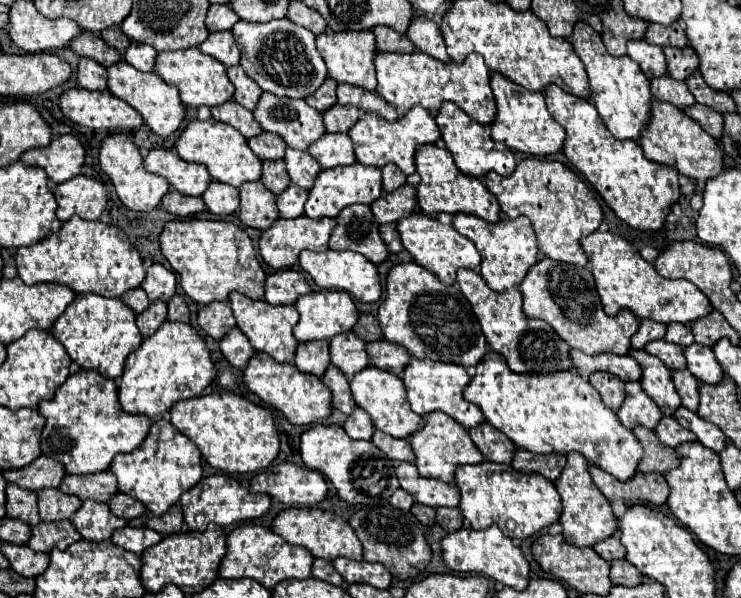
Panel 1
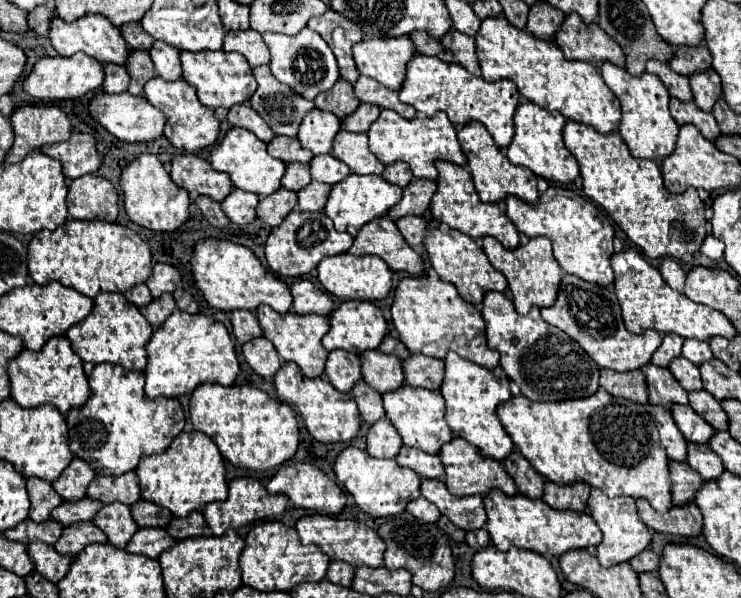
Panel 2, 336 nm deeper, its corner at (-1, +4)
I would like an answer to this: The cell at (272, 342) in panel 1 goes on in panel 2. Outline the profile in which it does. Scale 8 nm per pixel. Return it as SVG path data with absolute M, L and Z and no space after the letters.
M260 305L256 309L256 317L260 321L260 327L264 331L264 337L274 343L278 355L284 361L294 361L306 377L320 377L324 373L324 361L326 361L326 349L322 349L320 339L328 331L328 317L318 315L296 315L296 313L278 313L270 309L268 305Z

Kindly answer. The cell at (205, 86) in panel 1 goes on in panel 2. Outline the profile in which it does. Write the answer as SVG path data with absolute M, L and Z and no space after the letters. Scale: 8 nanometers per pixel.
M180 51L180 61L182 61L182 77L196 87L198 99L202 105L216 109L216 107L226 107L244 103L252 97L256 89L256 81L252 75L252 69L248 61L238 55L238 53L226 53L226 51Z

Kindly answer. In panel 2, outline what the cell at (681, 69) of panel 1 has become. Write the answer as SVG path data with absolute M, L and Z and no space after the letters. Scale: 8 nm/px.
M706 69L706 71L702 71L702 73L692 73L688 79L690 79L694 103L696 103L700 109L712 111L714 101L722 95L718 73L716 73L714 69Z

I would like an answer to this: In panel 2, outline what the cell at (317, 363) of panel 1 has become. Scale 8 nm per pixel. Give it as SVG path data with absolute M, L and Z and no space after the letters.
M344 349L330 351L326 359L324 375L328 383L332 383L338 391L350 391L352 385L362 379L358 355L344 351Z

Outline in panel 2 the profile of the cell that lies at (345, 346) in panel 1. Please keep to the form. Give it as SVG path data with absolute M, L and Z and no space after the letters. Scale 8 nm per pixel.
M378 349L362 351L360 365L362 365L362 379L380 393L394 391L404 381L402 363L396 355L386 355L380 353Z

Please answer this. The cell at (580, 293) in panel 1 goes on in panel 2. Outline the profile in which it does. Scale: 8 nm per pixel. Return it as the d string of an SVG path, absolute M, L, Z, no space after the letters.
M564 273L560 281L554 305L540 309L540 315L546 323L562 329L566 335L578 341L580 347L594 359L594 363L600 369L614 369L614 371L640 369L642 365L650 363L654 349L658 349L658 345L662 343L662 335L658 335L654 329L646 329L640 335L634 335L624 329L620 305L612 285L602 287L596 283L582 281L576 275L568 273Z

